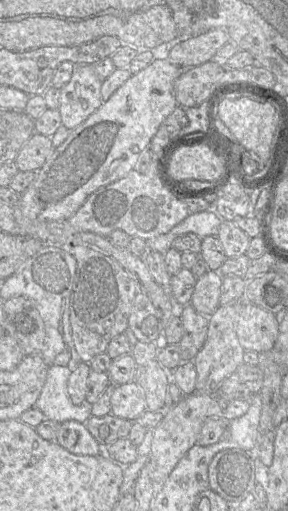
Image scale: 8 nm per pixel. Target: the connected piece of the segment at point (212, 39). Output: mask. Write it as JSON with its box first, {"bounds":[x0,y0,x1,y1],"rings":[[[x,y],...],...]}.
{"bounds":[169,28,229,69],"rings":[[[215,28],[177,42],[169,52],[169,59],[183,69],[199,66],[212,60],[216,52],[229,41],[226,31]]]}

